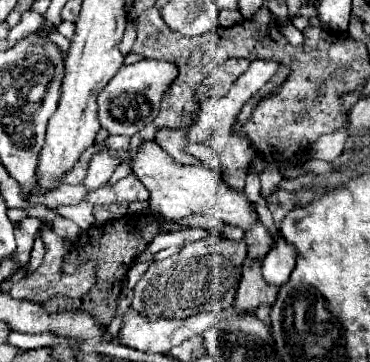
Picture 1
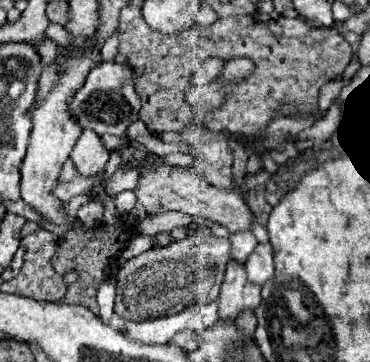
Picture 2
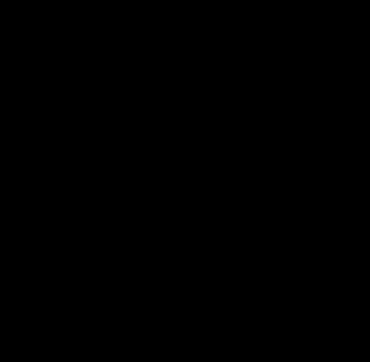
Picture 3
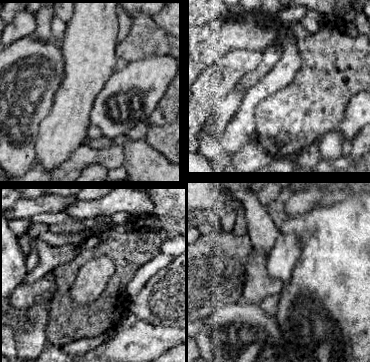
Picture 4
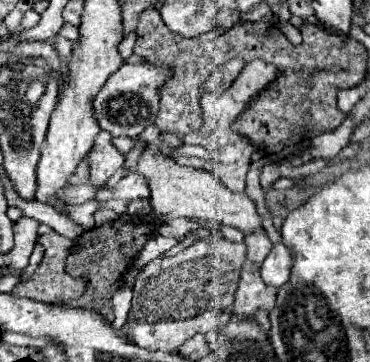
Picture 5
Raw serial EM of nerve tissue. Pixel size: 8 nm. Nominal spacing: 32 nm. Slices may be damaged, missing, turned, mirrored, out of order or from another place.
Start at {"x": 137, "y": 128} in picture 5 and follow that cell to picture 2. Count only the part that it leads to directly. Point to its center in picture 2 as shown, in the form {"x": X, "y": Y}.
{"x": 107, "y": 102}

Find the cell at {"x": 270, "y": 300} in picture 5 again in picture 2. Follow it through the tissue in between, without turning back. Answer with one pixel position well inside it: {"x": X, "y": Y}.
{"x": 238, "y": 294}

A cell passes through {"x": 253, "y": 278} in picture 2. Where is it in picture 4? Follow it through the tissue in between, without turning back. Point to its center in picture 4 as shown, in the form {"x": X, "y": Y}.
{"x": 283, "y": 259}

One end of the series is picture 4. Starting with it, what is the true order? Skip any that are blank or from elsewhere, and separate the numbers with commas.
4, 1, 5, 2

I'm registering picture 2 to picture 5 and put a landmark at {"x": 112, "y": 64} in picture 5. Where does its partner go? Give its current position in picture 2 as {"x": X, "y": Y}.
{"x": 95, "y": 61}

